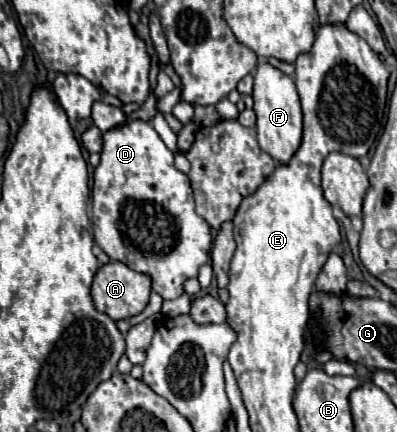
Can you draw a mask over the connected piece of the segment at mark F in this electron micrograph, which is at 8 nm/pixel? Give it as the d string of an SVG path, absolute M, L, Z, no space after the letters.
M259 62L255 70L255 86L253 86L253 100L255 100L255 114L257 114L257 140L259 146L273 156L275 162L287 162L293 152L297 152L301 144L303 132L303 118L301 118L301 104L295 82L291 76L283 74L269 62Z

